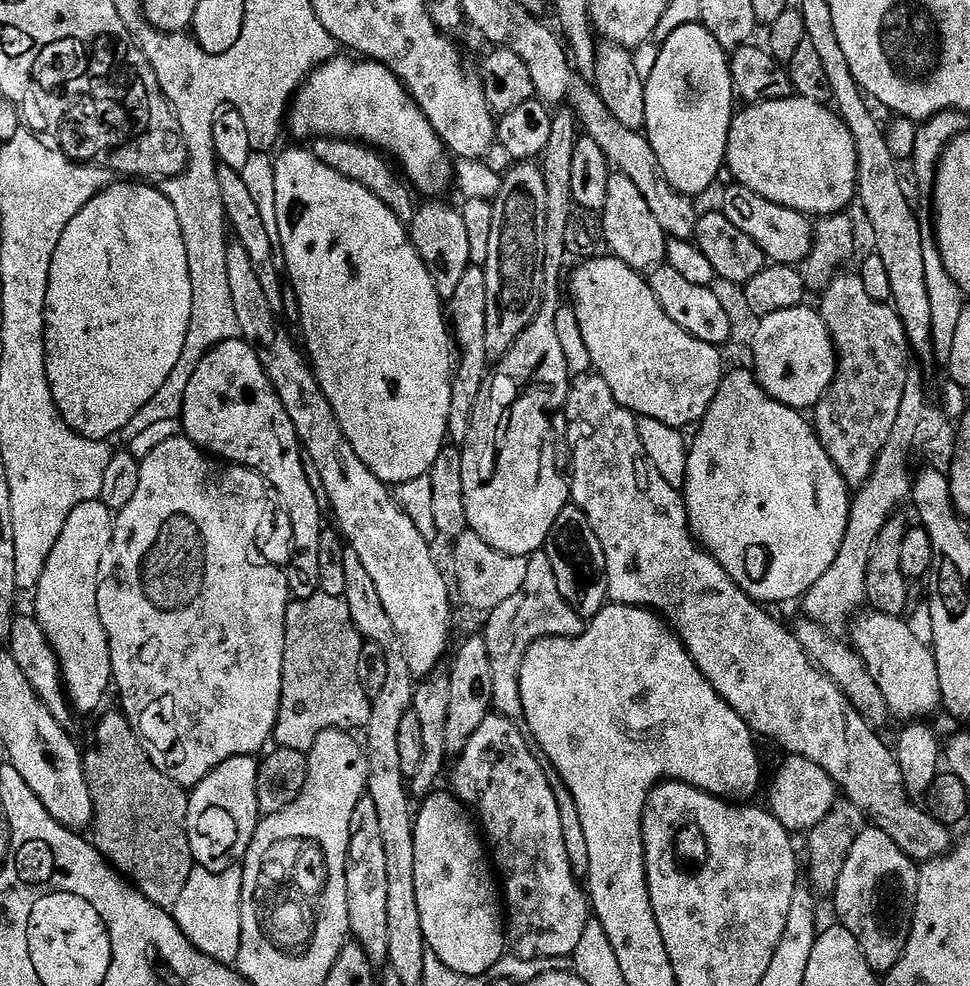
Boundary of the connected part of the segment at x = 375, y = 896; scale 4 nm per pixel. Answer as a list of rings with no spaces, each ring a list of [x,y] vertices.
[[[365,794],[358,806],[354,806],[350,850],[346,858],[346,902],[350,902],[351,939],[364,948],[364,953],[376,966],[388,959],[390,926],[386,926],[386,897],[386,849],[374,798]]]

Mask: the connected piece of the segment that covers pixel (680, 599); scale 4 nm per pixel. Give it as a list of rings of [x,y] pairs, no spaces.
[[[585,374],[577,376],[571,381],[571,388],[568,394],[566,405],[566,413],[568,412],[568,440],[572,443],[572,476],[570,475],[570,500],[575,507],[582,510],[582,514],[586,514],[586,518],[590,522],[590,526],[594,530],[594,534],[598,534],[598,542],[602,542],[602,550],[606,554],[606,574],[608,575],[608,598],[613,604],[625,604],[626,606],[634,606],[635,608],[647,608],[659,614],[666,621],[669,628],[680,637],[684,643],[684,649],[690,654],[690,658],[698,666],[698,670],[702,670],[702,674],[706,678],[706,682],[710,682],[710,686],[714,686],[717,694],[727,702],[727,704],[740,715],[749,728],[757,737],[765,736],[768,740],[773,740],[776,744],[781,744],[785,748],[785,753],[795,754],[802,758],[809,759],[815,765],[826,770],[826,774],[830,776],[836,785],[837,789],[850,801],[854,806],[858,806],[858,810],[864,812],[865,817],[875,827],[882,829],[886,834],[890,834],[890,838],[894,838],[894,842],[910,859],[917,862],[927,862],[929,860],[937,860],[940,856],[944,856],[952,851],[954,847],[954,839],[950,833],[949,825],[938,822],[932,817],[931,812],[920,808],[915,799],[908,795],[908,791],[904,789],[904,783],[900,781],[900,771],[898,770],[898,762],[896,761],[895,751],[891,747],[888,748],[872,733],[873,725],[860,717],[858,710],[854,710],[854,706],[848,699],[844,697],[844,692],[837,684],[827,676],[822,669],[813,664],[812,659],[804,653],[802,646],[796,638],[795,631],[783,628],[774,617],[771,616],[771,611],[765,610],[757,601],[751,600],[745,592],[730,578],[730,574],[726,574],[726,570],[722,570],[722,566],[714,557],[705,552],[700,547],[695,536],[692,535],[692,528],[688,525],[688,508],[684,504],[683,499],[676,500],[652,500],[652,478],[654,479],[653,469],[644,454],[642,442],[638,438],[638,430],[636,429],[637,417],[624,408],[614,398],[614,394],[610,390],[610,386],[606,386],[606,382],[598,375]]]

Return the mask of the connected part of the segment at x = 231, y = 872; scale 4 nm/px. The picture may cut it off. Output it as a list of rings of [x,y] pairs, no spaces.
[[[199,866],[193,867],[186,887],[178,902],[170,909],[182,934],[202,954],[214,958],[219,964],[235,965],[238,946],[242,942],[242,878],[244,868],[233,866],[221,872],[211,872]]]

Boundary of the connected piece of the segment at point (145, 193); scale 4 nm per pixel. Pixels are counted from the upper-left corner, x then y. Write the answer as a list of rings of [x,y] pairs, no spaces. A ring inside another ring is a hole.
[[[113,182],[108,187],[103,188],[96,197],[90,202],[86,202],[86,206],[82,206],[82,210],[78,210],[78,214],[74,214],[74,218],[70,218],[70,226],[66,226],[66,230],[62,230],[62,242],[58,242],[58,250],[54,250],[54,258],[50,262],[50,282],[46,290],[46,310],[44,311],[44,345],[46,346],[46,370],[48,371],[48,381],[50,382],[50,390],[54,394],[54,402],[58,406],[58,410],[62,414],[62,418],[71,426],[79,436],[86,437],[87,440],[107,440],[111,441],[112,436],[119,437],[124,431],[126,422],[130,422],[130,418],[134,418],[134,414],[138,414],[138,410],[142,410],[142,406],[146,406],[146,402],[150,402],[150,398],[154,398],[154,394],[158,394],[158,390],[162,390],[162,386],[166,382],[166,378],[170,378],[170,373],[174,370],[174,366],[178,366],[178,358],[182,358],[182,346],[186,346],[186,330],[190,330],[190,314],[194,306],[194,290],[190,286],[190,266],[186,258],[186,242],[182,238],[182,226],[178,226],[178,214],[174,214],[174,206],[170,206],[170,202],[164,197],[163,191],[159,187],[153,186],[148,182]]]

